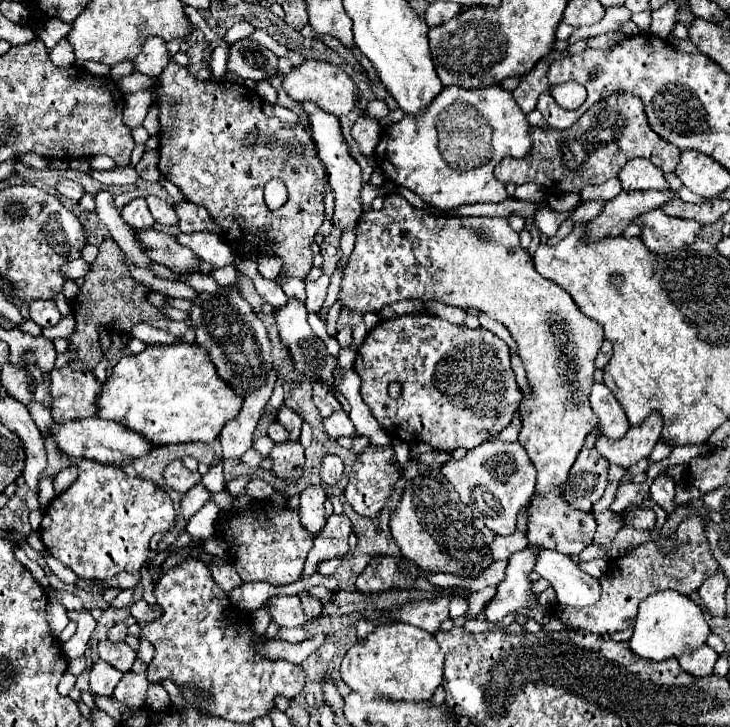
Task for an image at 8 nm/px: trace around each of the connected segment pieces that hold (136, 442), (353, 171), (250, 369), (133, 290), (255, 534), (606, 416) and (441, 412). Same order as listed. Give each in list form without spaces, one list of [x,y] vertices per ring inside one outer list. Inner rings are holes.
[[[100,417],[54,423],[52,437],[56,439],[58,447],[64,453],[68,453],[70,457],[84,457],[84,459],[92,459],[98,463],[106,463],[106,465],[118,465],[124,459],[138,459],[138,457],[148,455],[154,449],[154,445],[146,437],[142,437],[140,433],[126,431],[126,427],[122,427],[120,423],[106,421]]]
[[[300,103],[302,111],[308,115],[310,121],[310,129],[314,133],[314,141],[318,147],[318,155],[326,165],[326,173],[328,173],[328,183],[334,191],[334,215],[332,215],[332,223],[344,231],[348,227],[354,227],[362,215],[362,203],[360,203],[360,191],[362,191],[362,169],[356,163],[356,159],[350,155],[348,151],[348,143],[342,137],[340,131],[340,121],[338,117],[322,111],[316,103]]]
[[[220,289],[218,293],[200,293],[190,309],[188,323],[196,327],[196,343],[208,351],[218,375],[240,395],[248,397],[254,389],[264,385],[272,367],[270,339],[264,323],[252,311],[238,289]]]
[[[108,237],[100,245],[100,255],[92,263],[90,273],[84,277],[84,287],[80,289],[78,297],[72,303],[72,315],[76,319],[76,327],[74,327],[74,333],[68,337],[68,349],[76,351],[76,361],[88,363],[88,367],[92,371],[94,365],[102,359],[100,345],[98,345],[100,327],[106,327],[110,331],[130,333],[136,323],[148,323],[148,325],[160,327],[172,335],[184,337],[188,323],[178,323],[178,321],[168,319],[158,307],[148,303],[148,293],[150,293],[150,289],[146,289],[142,283],[132,279],[128,267],[122,261],[122,251],[116,247],[114,239]]]
[[[268,499],[254,501],[254,505],[250,505],[246,511],[234,513],[228,521],[228,527],[220,529],[218,535],[222,535],[230,543],[230,551],[236,553],[234,567],[242,581],[266,581],[270,585],[290,585],[302,577],[306,555],[312,549],[312,537],[302,527],[298,511],[274,511]]]
[[[594,383],[592,385],[592,395],[590,395],[592,409],[600,421],[602,435],[608,439],[620,439],[628,431],[628,419],[622,409],[622,405],[616,401],[614,393],[604,385],[604,383]]]
[[[428,313],[394,317],[390,319],[390,325],[384,321],[378,323],[356,351],[354,371],[362,379],[360,393],[364,403],[392,439],[406,443],[430,443],[434,451],[446,453],[460,447],[470,451],[506,429],[524,397],[510,367],[510,349],[502,339],[482,327],[458,327]],[[394,381],[402,385],[402,393],[396,401],[388,395],[388,385]]]

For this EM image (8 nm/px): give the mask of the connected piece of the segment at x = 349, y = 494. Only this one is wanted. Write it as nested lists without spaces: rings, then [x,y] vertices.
[[[368,445],[362,453],[356,455],[356,461],[350,471],[350,481],[344,489],[344,497],[358,515],[374,519],[386,507],[398,479],[400,479],[400,465],[396,461],[392,445],[386,445],[386,447]]]

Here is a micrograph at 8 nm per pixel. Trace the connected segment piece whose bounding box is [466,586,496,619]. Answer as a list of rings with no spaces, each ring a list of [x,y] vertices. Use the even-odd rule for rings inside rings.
[[[486,587],[482,592],[471,594],[468,600],[468,611],[466,615],[469,619],[475,619],[476,616],[485,609],[485,606],[491,601],[496,593],[496,587]]]

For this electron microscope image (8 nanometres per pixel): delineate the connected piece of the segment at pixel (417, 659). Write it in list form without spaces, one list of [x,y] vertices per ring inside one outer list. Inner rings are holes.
[[[392,623],[376,627],[364,643],[356,643],[342,659],[340,673],[344,683],[356,693],[368,693],[374,699],[424,703],[442,683],[442,667],[444,653],[432,633],[408,623]]]

